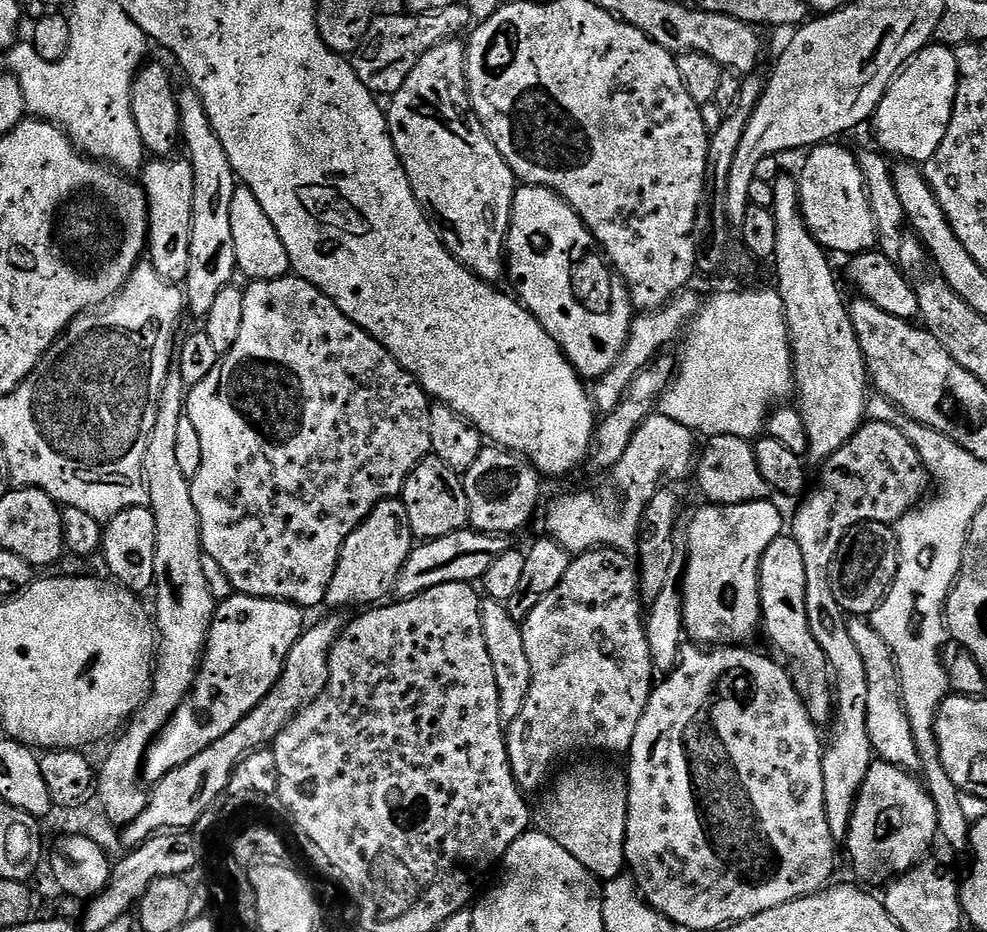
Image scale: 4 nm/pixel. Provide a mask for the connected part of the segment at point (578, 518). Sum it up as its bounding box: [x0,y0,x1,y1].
[546,412,698,556]

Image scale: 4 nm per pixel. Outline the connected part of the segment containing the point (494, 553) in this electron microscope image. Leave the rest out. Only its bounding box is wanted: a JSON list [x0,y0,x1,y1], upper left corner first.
[395,530,510,598]

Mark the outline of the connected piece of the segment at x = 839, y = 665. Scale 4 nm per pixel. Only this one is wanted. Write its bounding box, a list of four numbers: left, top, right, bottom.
[790,419,930,842]

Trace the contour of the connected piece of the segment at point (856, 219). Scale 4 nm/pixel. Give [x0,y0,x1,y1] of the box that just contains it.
[798,142,878,253]

